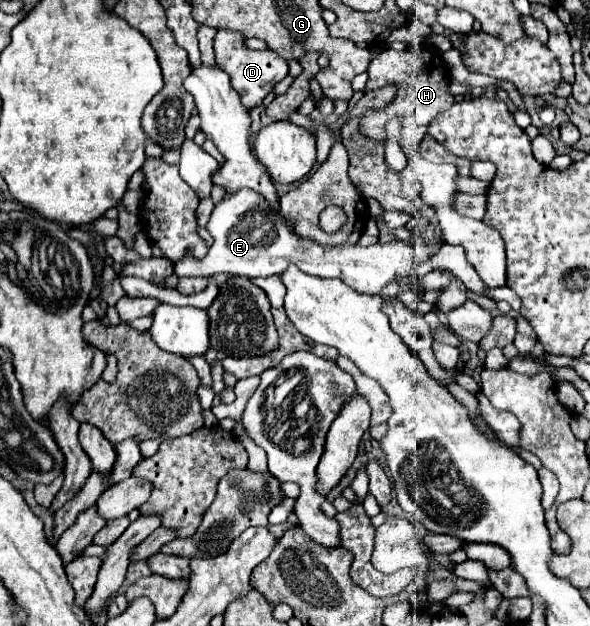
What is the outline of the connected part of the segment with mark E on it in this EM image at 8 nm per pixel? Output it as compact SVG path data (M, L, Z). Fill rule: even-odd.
M236 190L234 194L224 194L224 198L214 206L206 230L212 234L214 244L202 260L182 258L174 264L174 274L184 278L214 274L236 274L246 278L266 278L272 274L282 274L290 264L298 266L302 272L320 278L340 278L350 288L362 294L378 294L388 282L396 278L408 278L418 264L432 258L430 248L424 242L388 242L374 246L318 246L312 238L302 238L292 232L278 216L274 216L272 206L266 208L266 198L254 190ZM258 222L270 222L270 230L260 236Z

